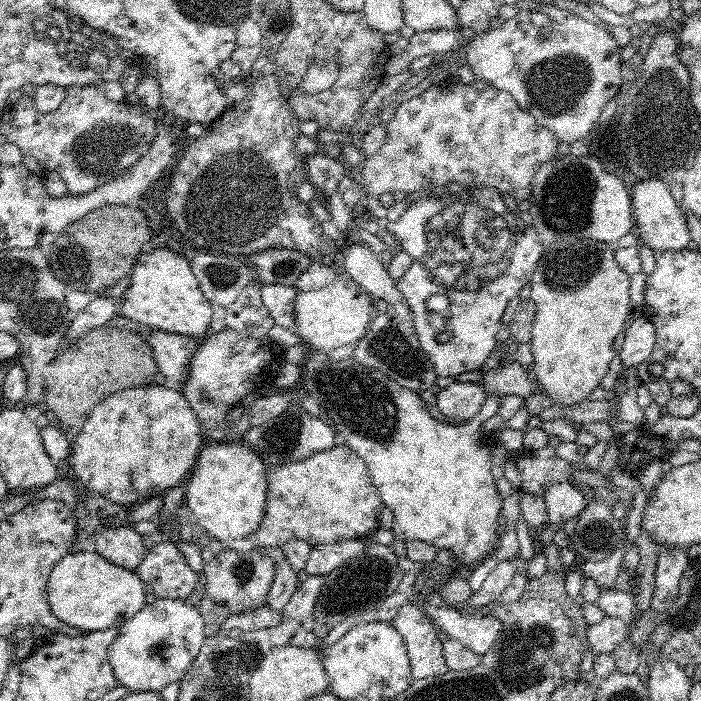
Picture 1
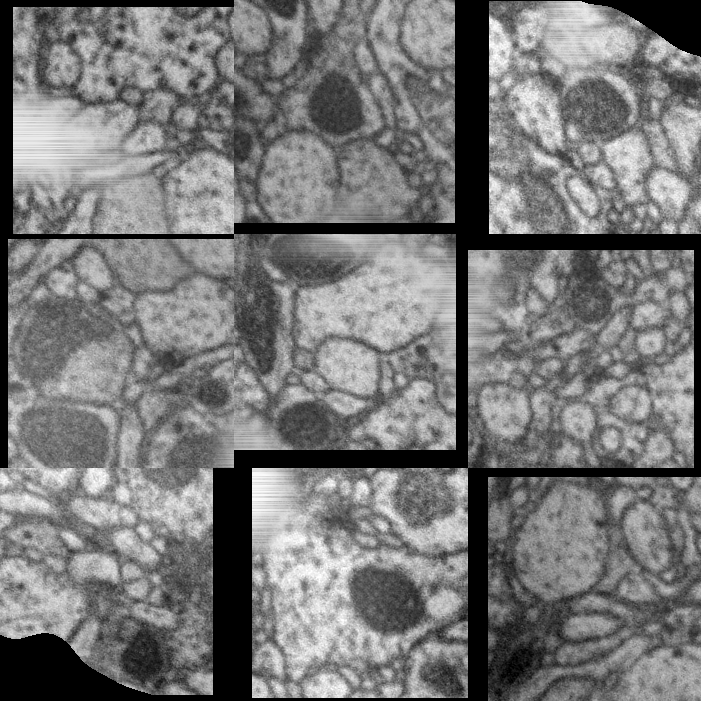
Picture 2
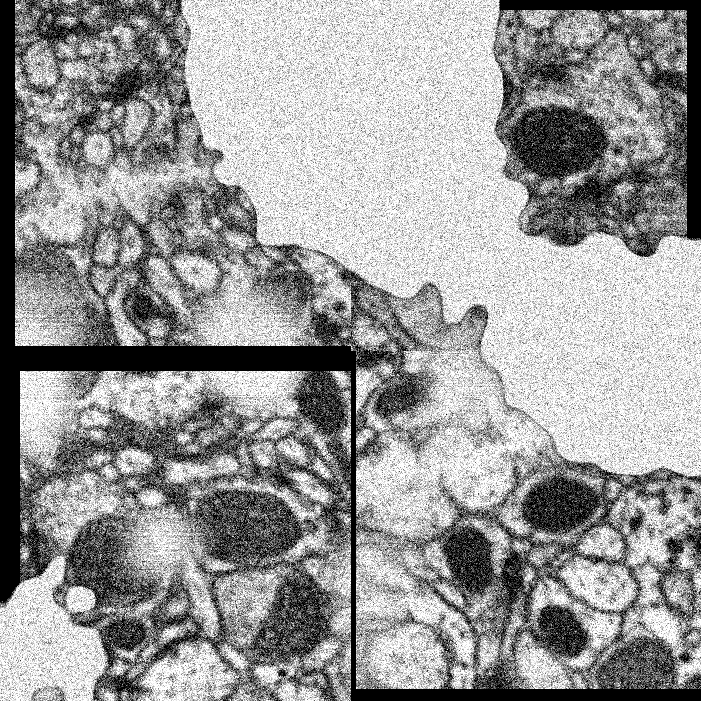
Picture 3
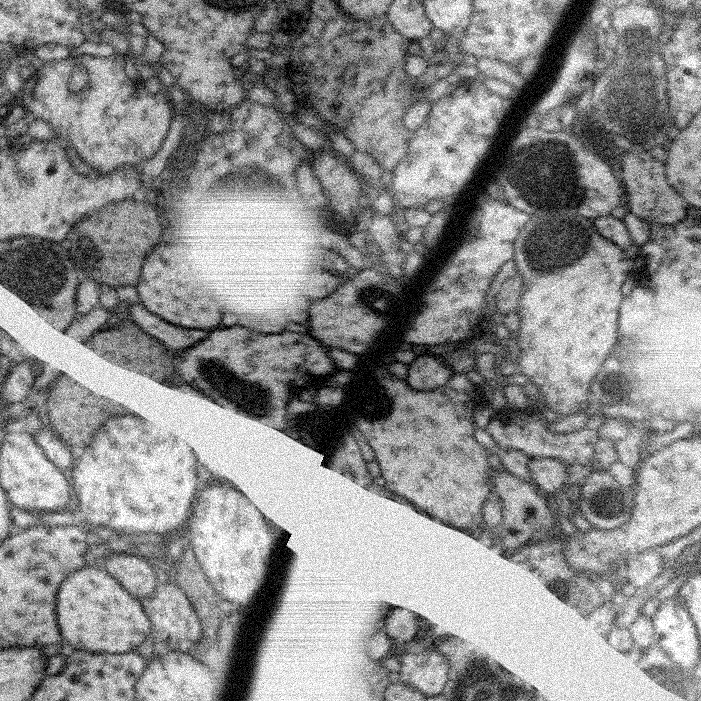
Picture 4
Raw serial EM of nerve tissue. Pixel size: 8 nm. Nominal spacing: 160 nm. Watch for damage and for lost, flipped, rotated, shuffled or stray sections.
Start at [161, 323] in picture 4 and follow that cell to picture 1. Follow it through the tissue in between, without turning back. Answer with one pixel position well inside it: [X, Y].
[172, 352]

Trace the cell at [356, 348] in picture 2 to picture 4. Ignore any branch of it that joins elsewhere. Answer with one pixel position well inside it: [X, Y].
[365, 319]

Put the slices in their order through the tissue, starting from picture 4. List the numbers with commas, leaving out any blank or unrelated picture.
4, 1, 3, 2

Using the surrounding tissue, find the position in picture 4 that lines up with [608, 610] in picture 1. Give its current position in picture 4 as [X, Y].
[619, 577]

